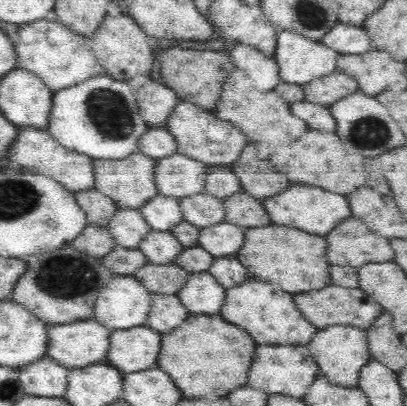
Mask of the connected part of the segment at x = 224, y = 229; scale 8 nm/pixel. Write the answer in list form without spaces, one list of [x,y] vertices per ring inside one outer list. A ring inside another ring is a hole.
[[[227,222],[201,228],[197,245],[203,247],[215,258],[234,255],[242,247],[244,229]]]

